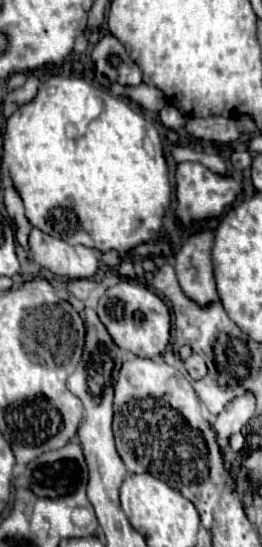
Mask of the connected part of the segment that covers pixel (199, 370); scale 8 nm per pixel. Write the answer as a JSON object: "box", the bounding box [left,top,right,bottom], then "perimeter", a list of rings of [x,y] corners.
{"box":[185,354,207,380],"perimeter":[[[191,354],[191,356],[185,360],[185,368],[187,368],[187,372],[191,374],[191,378],[195,378],[195,380],[199,380],[199,378],[203,378],[203,376],[207,374],[207,368],[205,368],[203,358],[197,356],[197,354]]]}

